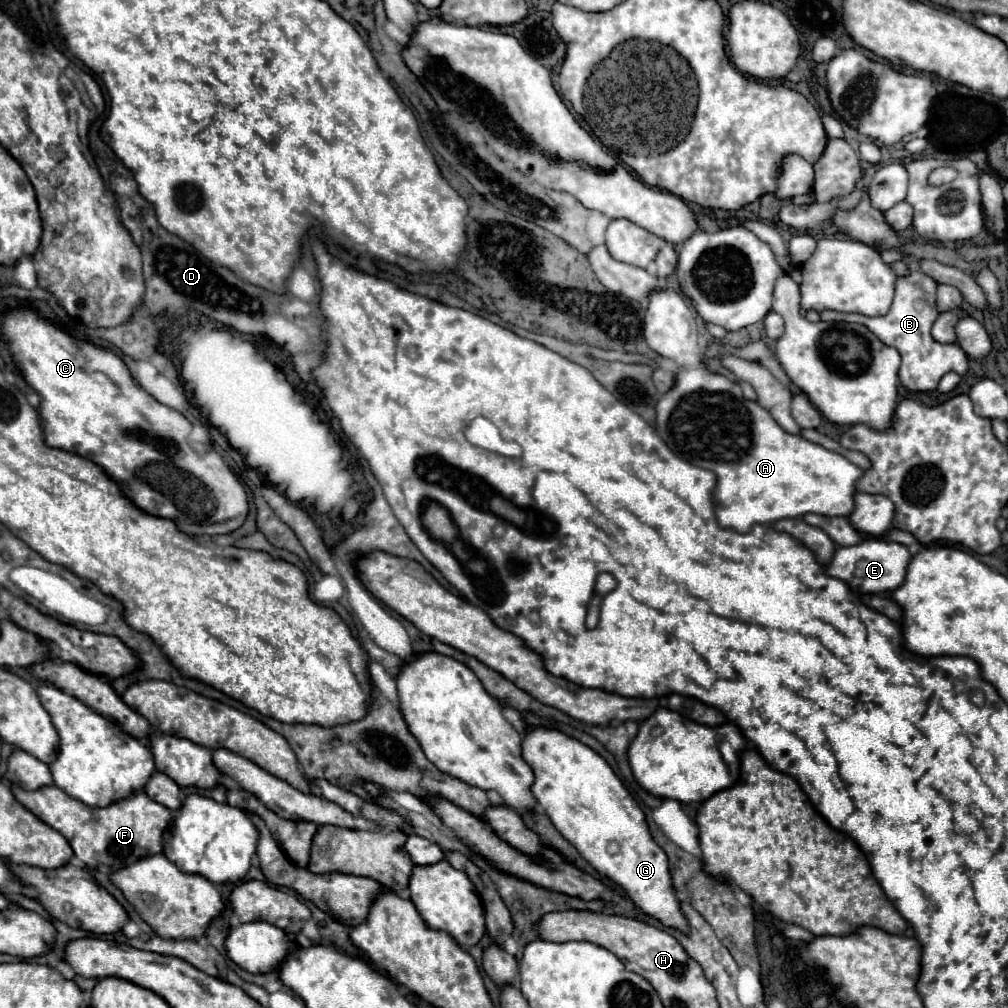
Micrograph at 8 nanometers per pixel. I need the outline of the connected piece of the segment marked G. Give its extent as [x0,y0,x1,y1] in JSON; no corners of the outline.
[522,725,688,933]

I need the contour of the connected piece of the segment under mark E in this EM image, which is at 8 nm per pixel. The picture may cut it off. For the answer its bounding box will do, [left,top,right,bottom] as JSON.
[824,539,910,593]

